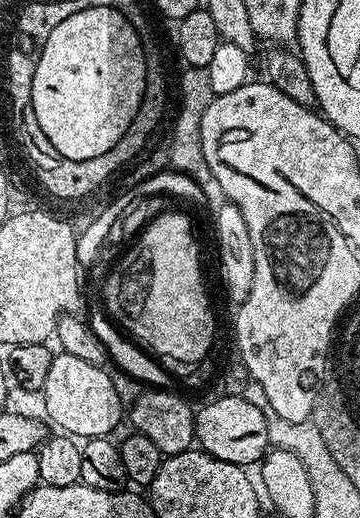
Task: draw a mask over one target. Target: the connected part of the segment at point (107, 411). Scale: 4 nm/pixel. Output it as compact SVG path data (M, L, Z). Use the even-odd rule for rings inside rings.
M58 351L54 355L43 389L46 412L44 415L52 427L53 424L57 427L54 429L74 438L108 437L113 434L109 432L120 426L121 420L123 424L122 393L113 385L114 377L105 373L105 370L100 364L75 358L75 354Z

